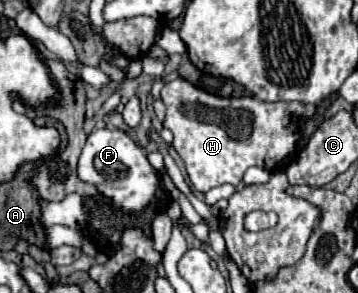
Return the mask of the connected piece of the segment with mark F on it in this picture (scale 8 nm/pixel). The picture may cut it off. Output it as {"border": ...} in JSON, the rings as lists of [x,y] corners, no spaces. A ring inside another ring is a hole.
{"border":[[[109,128],[93,130],[87,136],[87,142],[79,156],[77,176],[83,182],[93,184],[101,196],[111,200],[115,210],[121,210],[125,214],[141,212],[143,208],[147,208],[147,204],[155,198],[161,180],[159,172],[149,164],[147,152],[123,130],[109,130]]]}

